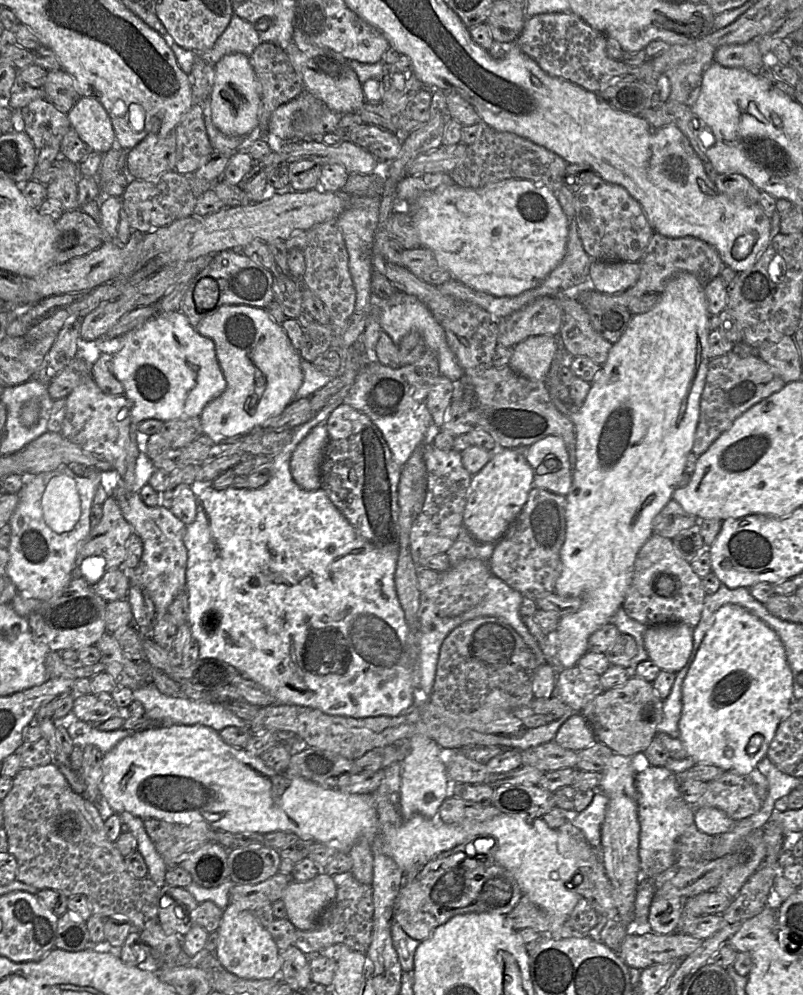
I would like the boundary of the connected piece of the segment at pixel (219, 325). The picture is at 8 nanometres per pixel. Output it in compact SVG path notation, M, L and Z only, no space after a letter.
M222 305L206 316L197 331L215 343L218 363L227 382L225 391L208 403L200 416L203 435L242 436L252 433L270 418L280 415L290 405L303 383L301 357L293 347L281 324L276 323L264 308L248 305Z

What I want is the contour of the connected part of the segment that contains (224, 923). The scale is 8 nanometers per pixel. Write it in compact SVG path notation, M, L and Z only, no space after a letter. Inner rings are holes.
M230 903L223 911L219 933L219 943L214 953L222 966L242 979L274 979L282 968L281 951L268 930L259 922L254 911Z

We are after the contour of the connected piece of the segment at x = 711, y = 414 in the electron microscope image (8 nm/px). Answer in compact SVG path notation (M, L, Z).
M729 352L709 360L705 387L700 402L700 417L692 452L697 456L705 453L712 443L744 412L786 385L778 373L758 355L741 356Z

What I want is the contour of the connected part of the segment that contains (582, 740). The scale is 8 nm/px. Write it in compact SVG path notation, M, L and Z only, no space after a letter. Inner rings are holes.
M576 713L561 725L553 741L563 748L578 752L597 739L587 719L582 713Z

